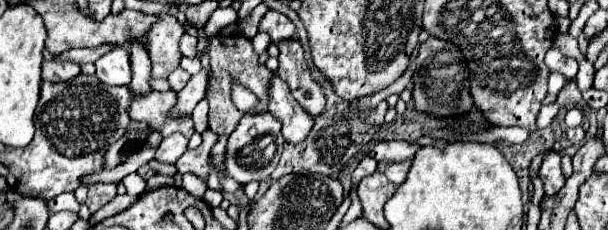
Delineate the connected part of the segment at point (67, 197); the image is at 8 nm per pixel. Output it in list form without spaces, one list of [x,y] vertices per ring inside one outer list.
[[[71,192],[67,194],[59,194],[59,198],[53,198],[47,202],[47,208],[55,214],[59,210],[71,210],[71,212],[79,212],[79,202],[75,200],[75,196]]]

